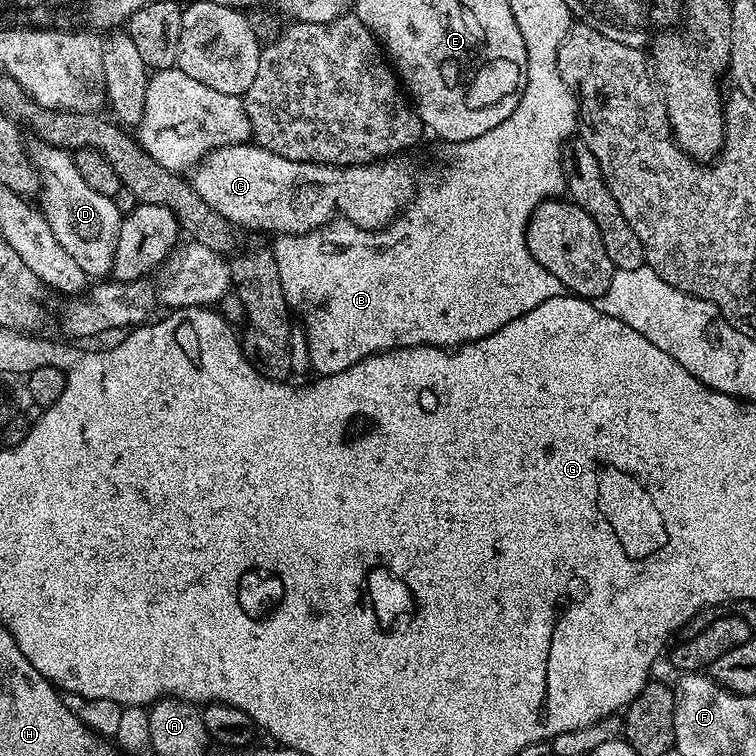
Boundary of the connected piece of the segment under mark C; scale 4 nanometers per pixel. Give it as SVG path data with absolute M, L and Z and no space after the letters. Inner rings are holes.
M255 142L219 148L217 152L204 157L194 175L195 189L202 202L214 206L214 210L218 210L218 214L222 214L222 218L226 218L234 226L241 229L253 228L256 232L286 232L289 237L323 229L335 217L332 215L336 211L344 215L341 217L346 218L347 223L356 224L359 228L384 228L400 215L406 205L408 193L414 190L411 185L414 181L409 180L407 169L403 165L389 164L386 159L347 166L298 162L282 158Z

